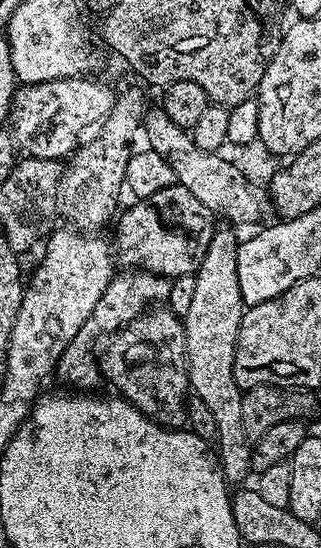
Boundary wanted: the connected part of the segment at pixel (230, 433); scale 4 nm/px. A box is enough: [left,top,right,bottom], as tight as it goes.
[183,225,251,484]

